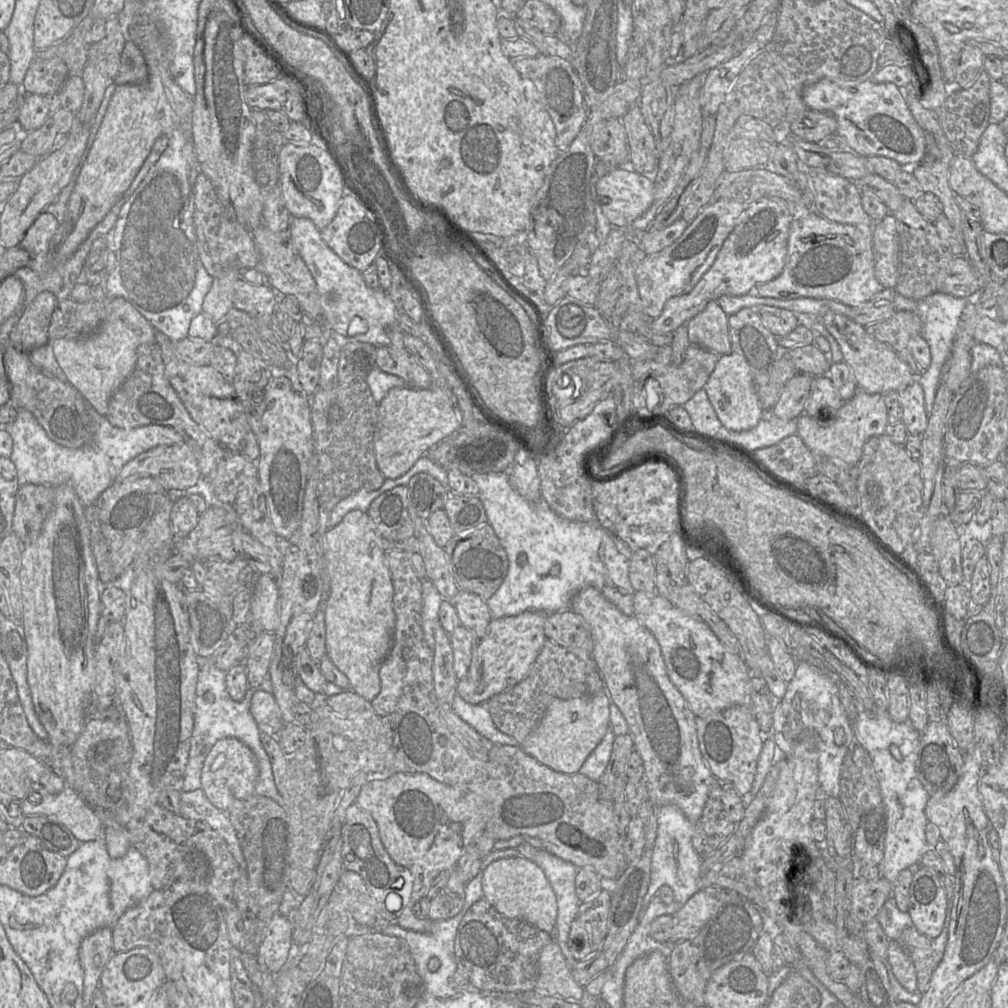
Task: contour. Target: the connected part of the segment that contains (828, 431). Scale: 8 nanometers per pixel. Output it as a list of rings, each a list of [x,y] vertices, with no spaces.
[[[857,387],[855,395],[844,401],[831,426],[822,427],[803,413],[797,418],[797,434],[815,456],[826,456],[854,466],[862,455],[865,442],[870,437],[883,435],[887,425],[887,408],[883,394],[871,394]]]

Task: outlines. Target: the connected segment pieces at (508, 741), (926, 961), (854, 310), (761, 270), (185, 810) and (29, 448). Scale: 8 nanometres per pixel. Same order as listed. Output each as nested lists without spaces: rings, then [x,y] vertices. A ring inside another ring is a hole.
[[[456,693],[452,702],[452,709],[464,722],[493,743],[521,747],[521,744],[514,738],[501,732],[495,726],[488,703],[470,704]]]
[[[911,926],[906,928],[897,940],[913,961],[917,975],[917,989],[920,993],[926,991],[935,965],[932,942],[925,935]]]
[[[883,289],[866,303],[851,307],[850,315],[846,316],[864,327],[886,320],[896,311],[894,308],[895,294],[894,289]]]
[[[763,197],[746,206],[739,223],[725,240],[711,268],[687,294],[669,299],[662,314],[651,322],[654,333],[672,334],[679,326],[686,325],[703,311],[710,301],[723,295],[742,296],[755,287],[778,277],[785,265],[792,217],[783,201]]]
[[[201,788],[180,794],[179,815],[186,819],[202,822],[217,832],[225,841],[229,852],[241,870],[246,870],[236,831],[227,814],[211,804]]]
[[[90,405],[94,422],[91,440],[79,448],[68,448],[50,439],[30,411],[17,409],[16,419],[5,429],[13,440],[10,459],[16,467],[19,486],[42,484],[56,487],[70,484],[84,506],[94,505],[98,497],[115,481],[123,466],[137,455],[159,445],[184,442],[183,437],[170,426],[152,424],[131,429],[116,427]]]

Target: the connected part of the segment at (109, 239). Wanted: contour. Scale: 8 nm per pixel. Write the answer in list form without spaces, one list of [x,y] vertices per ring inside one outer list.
[[[190,121],[189,123],[184,123],[181,128],[175,129],[169,137],[170,140],[167,149],[160,156],[156,164],[150,169],[146,177],[136,188],[133,194],[124,203],[119,212],[115,226],[105,236],[108,251],[113,251],[116,255],[116,265],[114,269],[109,273],[105,269],[99,273],[101,273],[100,285],[105,288],[108,297],[122,297],[123,299],[131,303],[133,307],[154,327],[156,331],[162,332],[172,342],[176,342],[188,337],[190,322],[196,315],[202,312],[203,300],[208,291],[210,290],[214,278],[206,271],[199,257],[197,245],[192,243],[192,241],[188,238],[188,236],[185,234],[180,226],[180,211],[182,209],[181,189],[184,193],[185,199],[188,198],[192,192],[193,179],[197,173],[199,174],[200,165],[196,154],[195,146],[192,141],[192,126],[190,124]]]

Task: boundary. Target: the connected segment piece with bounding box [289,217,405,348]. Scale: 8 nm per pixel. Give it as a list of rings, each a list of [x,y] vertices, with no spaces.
[[[293,217],[289,229],[291,239],[297,252],[309,269],[317,288],[320,304],[326,321],[327,336],[334,336],[342,343],[363,342],[375,347],[391,346],[404,348],[403,337],[405,333],[395,323],[397,308],[386,291],[369,288],[361,275],[361,272],[346,264],[328,245],[322,240],[320,230],[315,224],[305,217]]]

